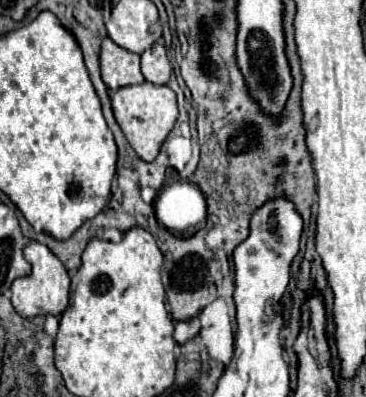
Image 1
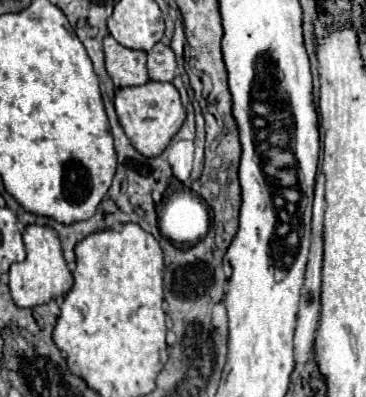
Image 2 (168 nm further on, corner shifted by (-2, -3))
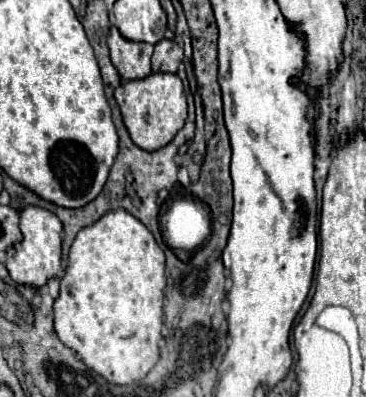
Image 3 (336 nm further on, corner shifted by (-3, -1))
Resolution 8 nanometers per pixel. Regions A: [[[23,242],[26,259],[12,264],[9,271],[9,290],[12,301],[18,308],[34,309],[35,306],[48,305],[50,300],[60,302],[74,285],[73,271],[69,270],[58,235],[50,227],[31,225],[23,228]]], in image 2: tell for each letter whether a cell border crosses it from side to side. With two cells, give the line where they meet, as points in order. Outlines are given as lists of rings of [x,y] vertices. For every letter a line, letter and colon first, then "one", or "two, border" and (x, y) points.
A: one

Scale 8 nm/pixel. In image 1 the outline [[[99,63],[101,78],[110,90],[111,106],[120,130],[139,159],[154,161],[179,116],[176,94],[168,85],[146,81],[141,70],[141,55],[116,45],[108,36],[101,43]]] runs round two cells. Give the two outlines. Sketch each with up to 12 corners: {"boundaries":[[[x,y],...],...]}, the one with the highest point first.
{"boundaries":[[[101,43],[101,78],[110,93],[144,83],[141,55]],[[144,83],[110,93],[137,157],[157,159],[179,116],[173,89]]]}

